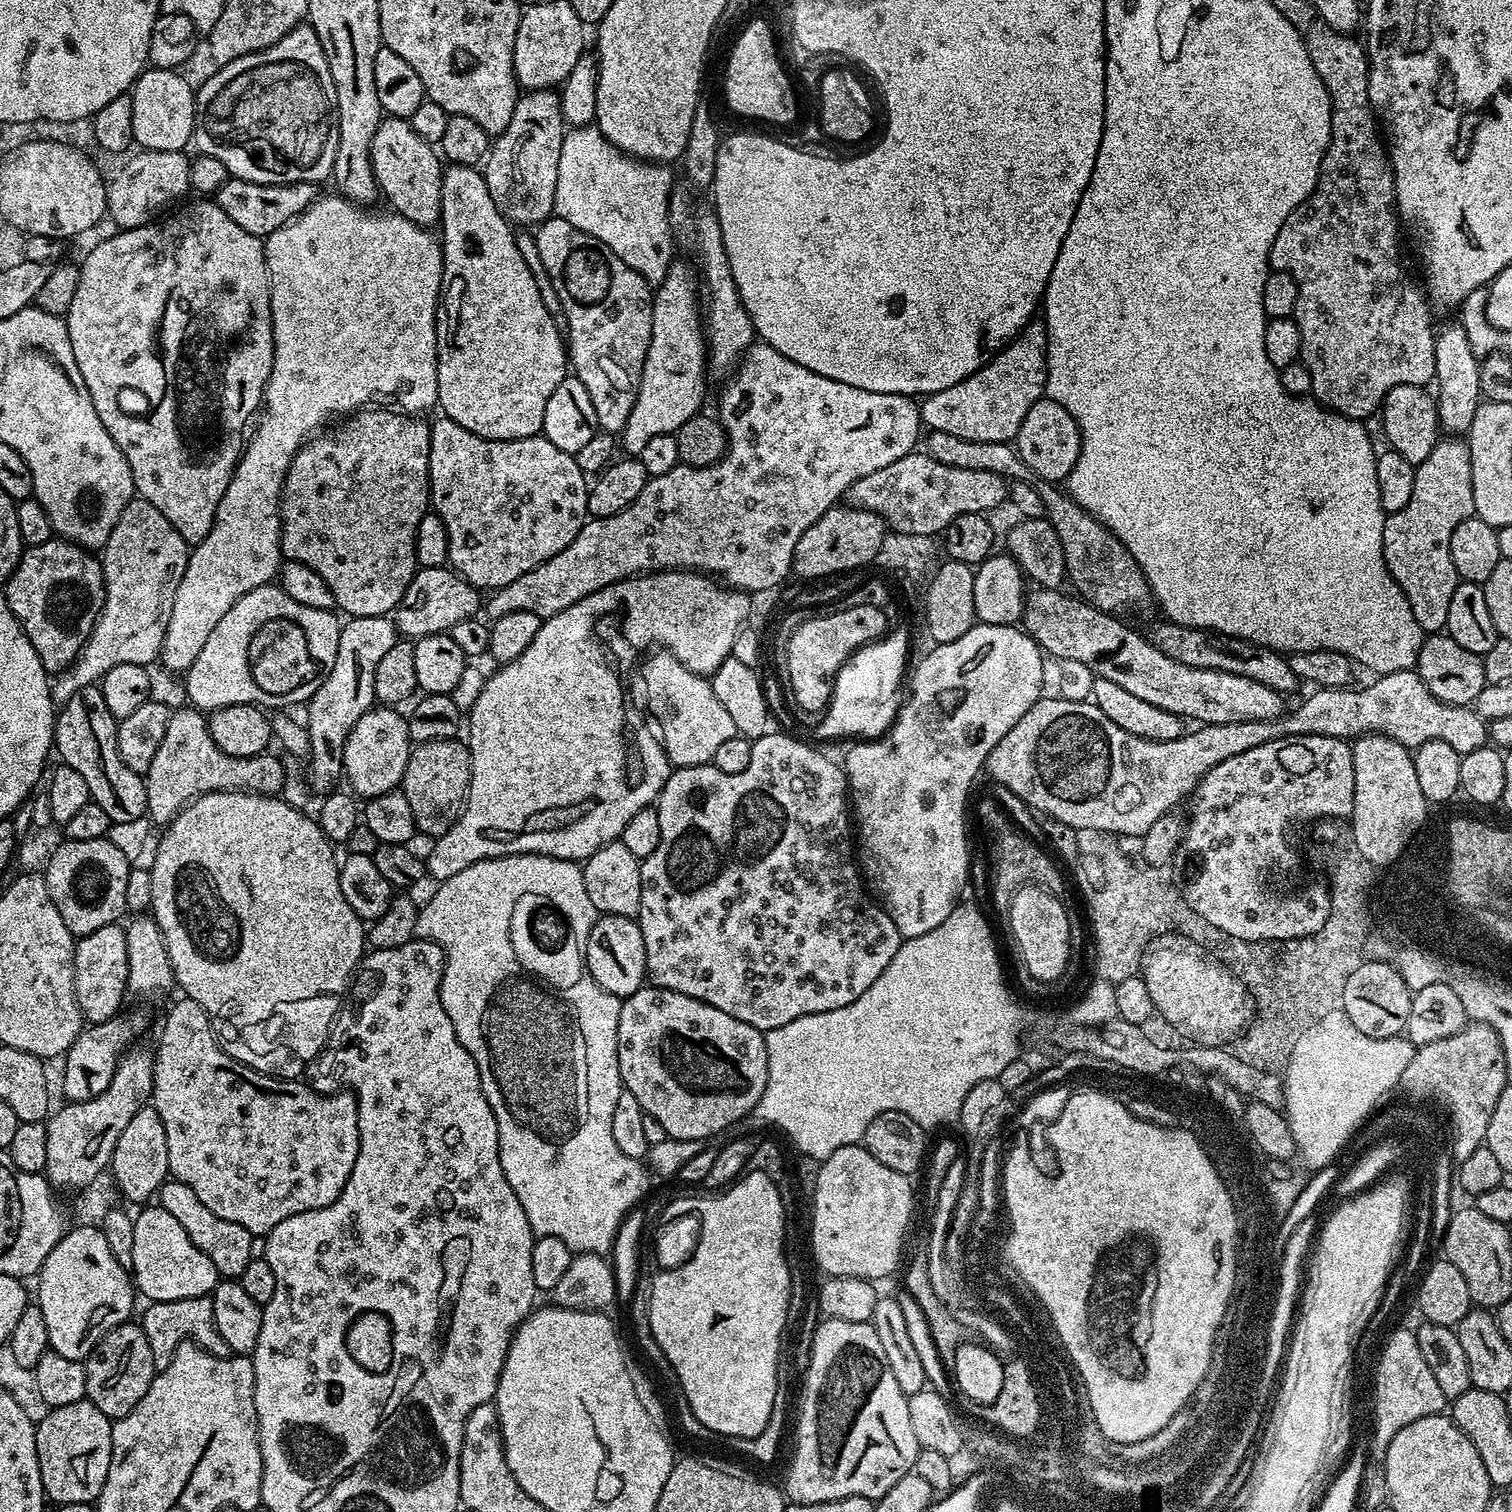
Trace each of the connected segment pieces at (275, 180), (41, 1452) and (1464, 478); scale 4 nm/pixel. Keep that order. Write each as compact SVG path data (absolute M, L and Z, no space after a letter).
M299 24L274 46L219 65L217 72L209 84L195 89L194 144L203 155L218 158L229 177L255 184L319 185L331 177L334 154L338 154L338 102L322 42L311 26Z
M88 1399L79 1400L78 1402L70 1402L70 1406L58 1406L57 1408L48 1408L45 1416L38 1420L36 1424L36 1449L38 1450L38 1470L42 1474L42 1486L44 1487L45 1497L49 1501L54 1502L53 1505L62 1504L92 1504L98 1497L102 1486L106 1482L106 1474L110 1470L110 1454L112 1453L112 1426L113 1421L109 1420L106 1414L102 1414L102 1410L98 1410L98 1406L91 1404Z
M1441 438L1430 450L1430 458L1416 465L1410 502L1402 510L1387 513L1382 530L1384 561L1394 582L1406 594L1421 633L1440 634L1448 627L1450 598L1454 598L1458 583L1454 558L1450 558L1450 534L1454 534L1458 522L1473 514L1474 486L1468 445L1460 438Z

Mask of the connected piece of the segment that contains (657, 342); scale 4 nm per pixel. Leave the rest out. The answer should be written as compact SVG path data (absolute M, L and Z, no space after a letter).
M674 262L666 278L654 290L650 350L646 350L634 410L630 410L622 433L622 448L628 454L639 454L646 442L658 438L658 434L674 434L682 422L694 418L703 409L700 407L704 404L708 346L704 338L698 272L691 263L688 264Z

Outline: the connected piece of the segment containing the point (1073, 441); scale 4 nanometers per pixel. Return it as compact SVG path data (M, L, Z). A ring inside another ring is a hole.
M1045 398L1034 402L1026 418L1022 418L1022 426L1018 426L1014 447L1020 460L1030 466L1036 478L1064 482L1078 462L1080 431L1066 406Z

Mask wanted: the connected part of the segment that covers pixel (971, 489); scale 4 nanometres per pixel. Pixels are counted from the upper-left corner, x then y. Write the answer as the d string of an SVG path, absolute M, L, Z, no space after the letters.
M917 450L898 458L898 462L890 462L890 466L882 466L882 470L874 470L874 474L866 474L866 478L858 478L858 482L848 488L846 500L853 508L878 513L893 533L936 538L954 522L954 518L958 518L958 514L991 513L991 508L1008 500L1008 489L1005 477L986 470L958 470L958 466L946 466Z

